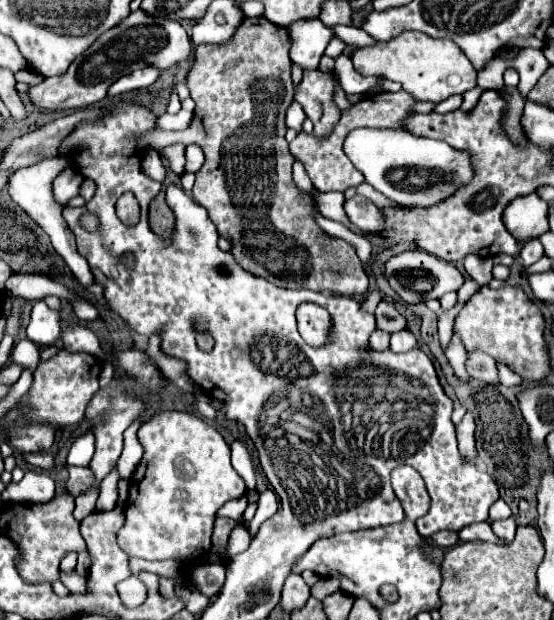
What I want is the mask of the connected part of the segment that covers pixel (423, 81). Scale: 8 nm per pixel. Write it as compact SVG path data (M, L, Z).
M401 32L389 42L357 48L351 60L359 74L399 82L417 102L437 104L451 94L463 94L475 88L477 80L477 70L453 40L431 40L431 36L423 36L423 32Z

